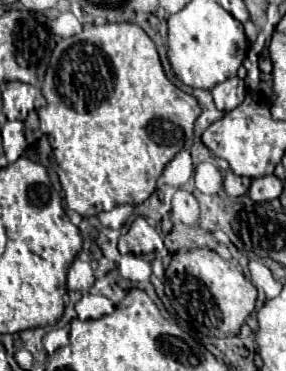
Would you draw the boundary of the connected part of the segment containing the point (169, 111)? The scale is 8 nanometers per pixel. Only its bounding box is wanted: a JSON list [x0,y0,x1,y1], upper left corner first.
[37,22,201,218]

